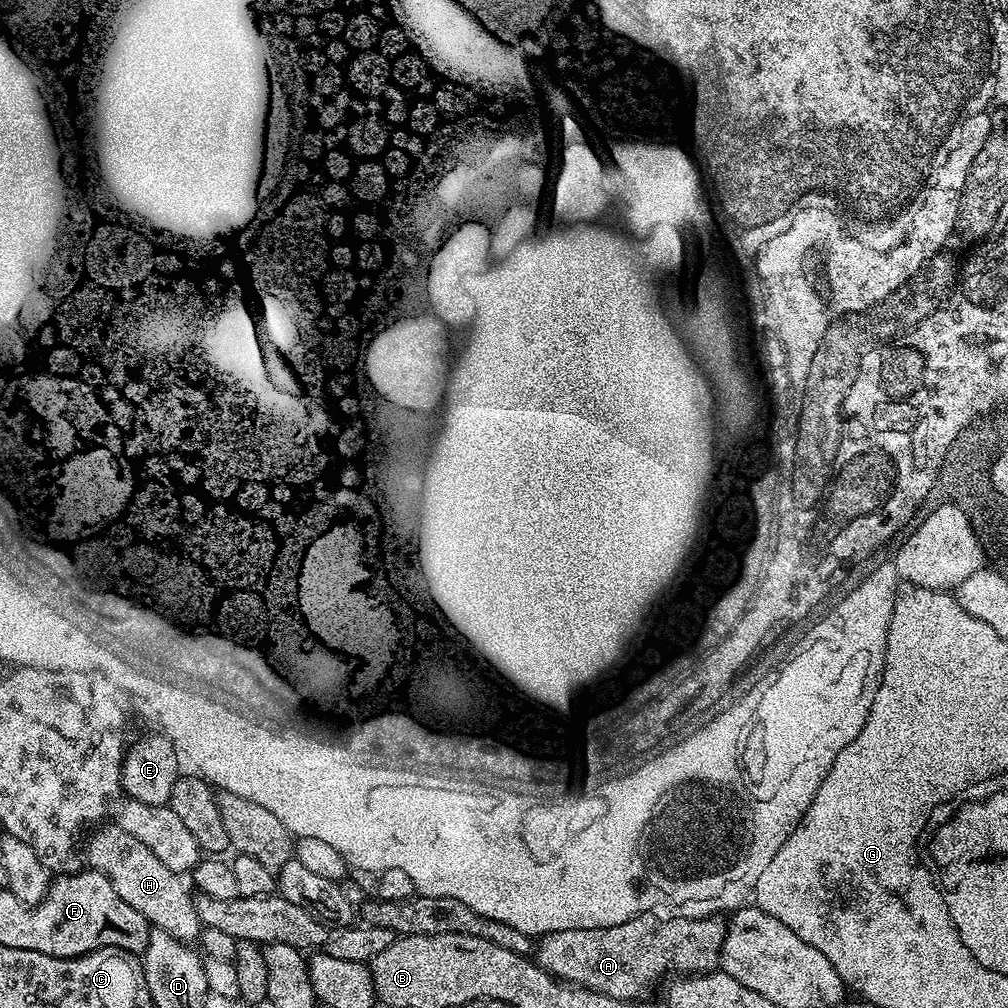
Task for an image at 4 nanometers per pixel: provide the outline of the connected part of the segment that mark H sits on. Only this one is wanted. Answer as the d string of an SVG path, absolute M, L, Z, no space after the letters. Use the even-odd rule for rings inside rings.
M115 822L109 823L109 828L104 827L97 827L93 831L97 832L88 840L87 867L112 881L114 890L118 890L118 898L134 906L138 914L148 919L152 928L166 930L166 934L185 942L199 941L202 925L185 877L170 870L170 866L165 866L147 846L142 846L138 838L126 834L126 830L119 828Z

